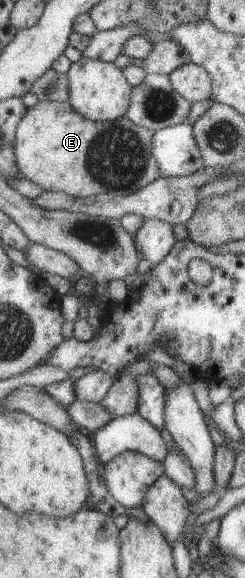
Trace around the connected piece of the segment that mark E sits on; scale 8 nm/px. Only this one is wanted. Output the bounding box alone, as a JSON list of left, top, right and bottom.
[16,102,161,198]

